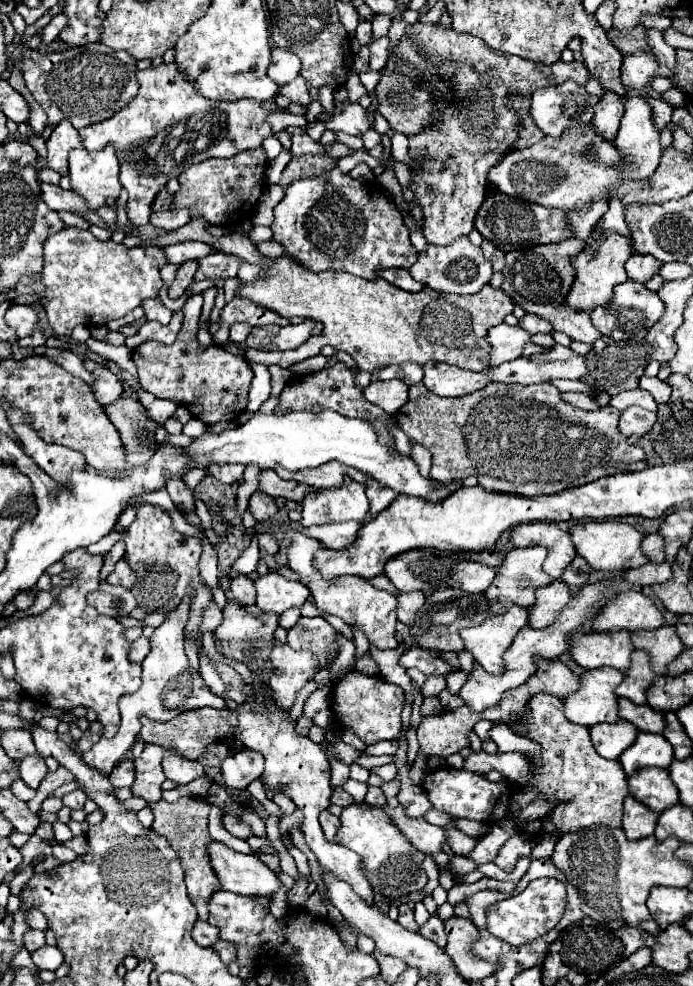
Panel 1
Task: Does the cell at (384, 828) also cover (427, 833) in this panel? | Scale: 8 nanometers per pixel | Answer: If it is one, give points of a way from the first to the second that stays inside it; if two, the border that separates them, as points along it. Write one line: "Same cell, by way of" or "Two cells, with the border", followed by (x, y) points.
Two cells, with the border (386, 807), (387, 813), (391, 816), (394, 824), (425, 855)

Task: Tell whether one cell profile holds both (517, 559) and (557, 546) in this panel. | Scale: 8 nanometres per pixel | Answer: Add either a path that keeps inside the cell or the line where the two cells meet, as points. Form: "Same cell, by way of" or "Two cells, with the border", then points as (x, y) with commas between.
Two cells, with the border (515, 547), (529, 548), (532, 546), (541, 546), (547, 548), (547, 558), (543, 567), (544, 570), (551, 576), (551, 579), (553, 579), (553, 581)

